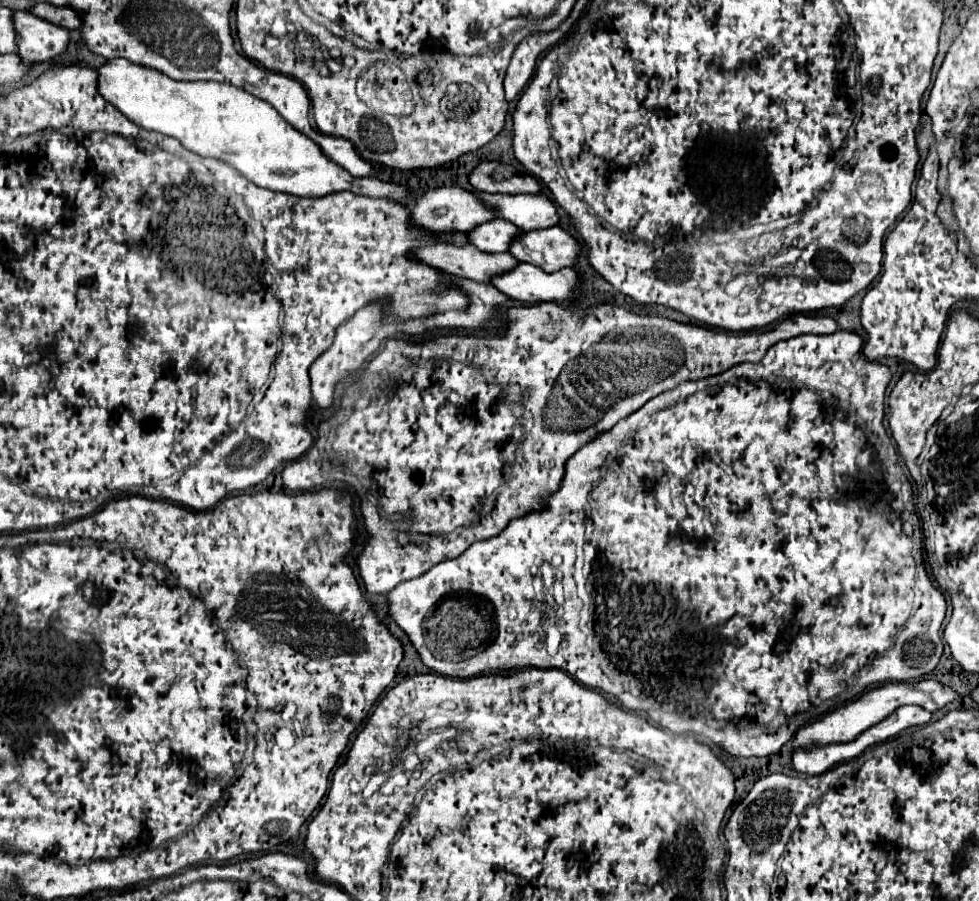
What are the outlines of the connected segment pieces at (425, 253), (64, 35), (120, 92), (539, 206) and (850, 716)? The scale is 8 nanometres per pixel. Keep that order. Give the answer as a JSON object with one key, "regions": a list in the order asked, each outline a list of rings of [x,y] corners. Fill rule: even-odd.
{"regions":[[[[471,244],[423,246],[415,252],[415,258],[429,266],[445,270],[453,276],[461,276],[477,282],[489,282],[489,276],[497,276],[497,272],[509,272],[509,268],[515,268],[519,264],[519,260],[515,260],[515,256],[509,256],[509,252],[487,254],[487,252],[479,252]]],[[[15,12],[15,30],[19,34],[19,56],[25,62],[45,62],[63,54],[71,42],[67,28],[57,28],[33,16],[31,12]]],[[[117,58],[117,60],[107,60],[107,64],[99,68],[99,92],[107,102],[111,102],[117,110],[121,110],[137,126],[177,138],[183,144],[183,148],[199,156],[225,162],[227,166],[235,168],[247,180],[251,180],[261,188],[269,188],[269,190],[277,190],[293,196],[309,196],[309,198],[319,198],[319,196],[327,196],[341,190],[349,190],[359,196],[389,198],[399,202],[411,196],[411,190],[403,184],[383,182],[373,176],[371,178],[351,176],[339,164],[329,162],[329,158],[323,156],[321,148],[317,148],[313,140],[305,138],[301,132],[289,126],[285,118],[281,118],[279,112],[275,112],[275,108],[271,108],[267,102],[261,102],[259,98],[255,98],[253,94],[237,86],[221,84],[221,82],[177,82],[153,68],[137,66],[129,60]]],[[[479,194],[483,202],[497,210],[497,216],[513,222],[517,228],[529,232],[539,228],[553,228],[559,224],[555,204],[543,194]]],[[[919,680],[919,682],[889,682],[883,684],[879,688],[873,688],[865,694],[861,694],[855,702],[849,702],[847,706],[841,706],[829,714],[825,714],[823,718],[799,728],[799,732],[795,734],[793,740],[793,748],[801,748],[801,746],[823,746],[823,744],[831,744],[831,742],[849,742],[855,740],[863,730],[867,730],[869,726],[881,722],[883,718],[887,718],[895,708],[903,706],[903,704],[917,704],[929,712],[935,712],[939,708],[943,708],[945,704],[955,700],[955,690],[937,682],[937,680]]]]}

